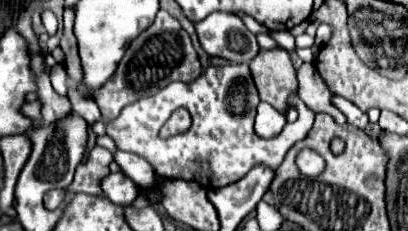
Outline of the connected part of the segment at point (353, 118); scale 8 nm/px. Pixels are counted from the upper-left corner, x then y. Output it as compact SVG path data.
M335 98L335 106L341 108L341 112L347 116L347 122L349 122L349 124L353 124L353 126L357 126L357 128L365 128L365 126L369 124L367 114L361 112L361 110L357 110L349 100L345 100L345 98Z

